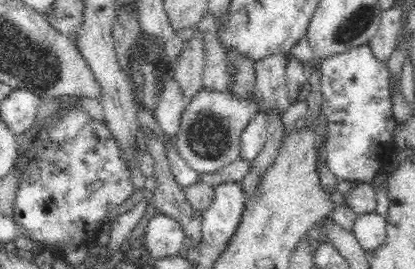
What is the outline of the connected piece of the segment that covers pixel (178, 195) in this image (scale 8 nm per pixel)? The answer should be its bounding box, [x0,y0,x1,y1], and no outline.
[145,127,203,249]

